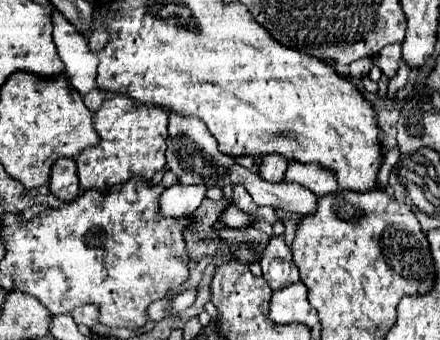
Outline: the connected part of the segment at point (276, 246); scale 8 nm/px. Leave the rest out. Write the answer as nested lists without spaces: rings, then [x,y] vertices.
[[[277,236],[277,238],[273,238],[273,240],[269,240],[269,244],[267,244],[267,248],[265,248],[265,252],[263,252],[263,258],[261,258],[261,266],[263,266],[263,274],[267,276],[267,272],[269,272],[269,266],[271,264],[275,264],[281,256],[285,258],[285,254],[289,256],[291,252],[289,252],[289,248],[285,246],[285,240],[281,238],[281,236]]]

